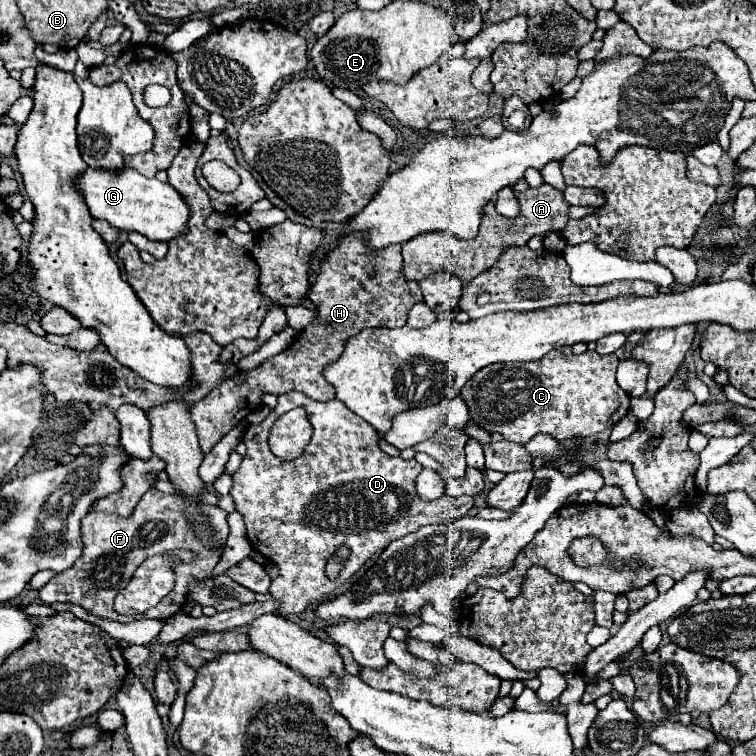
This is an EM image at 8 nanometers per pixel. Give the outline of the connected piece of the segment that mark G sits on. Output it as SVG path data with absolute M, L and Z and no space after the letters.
M86 167L82 173L78 173L74 185L82 193L92 217L104 219L116 229L138 231L154 241L170 241L186 231L188 207L184 199L170 183L162 183L156 177L148 179L136 169L108 171Z

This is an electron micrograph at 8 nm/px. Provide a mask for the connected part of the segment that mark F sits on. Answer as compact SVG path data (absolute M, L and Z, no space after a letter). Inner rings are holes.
M148 489L142 495L138 507L134 509L134 515L128 519L116 517L110 513L94 513L94 511L88 513L82 519L82 541L86 541L86 547L80 559L70 569L58 573L52 581L48 581L40 589L40 599L44 605L52 605L56 601L68 601L84 609L90 609L90 613L98 617L114 619L120 623L128 623L128 621L136 621L144 617L150 617L150 619L172 617L186 603L188 581L212 575L216 563L220 561L216 553L204 553L204 549L200 549L200 545L192 541L192 533L188 533L188 521L184 521L184 513L180 513L180 501L176 501L176 495L164 495L156 489ZM174 549L188 549L196 553L196 561L190 563L190 569L182 565L180 579L176 579L176 587L172 589L172 593L168 593L158 603L158 607L152 609L152 615L132 615L132 617L118 615L114 611L114 597L130 581L136 567L148 557L174 551Z

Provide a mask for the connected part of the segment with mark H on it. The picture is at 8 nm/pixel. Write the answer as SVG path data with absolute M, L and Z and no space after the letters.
M354 231L352 235L344 235L338 239L336 249L332 249L320 263L320 275L318 281L312 285L308 297L318 305L318 317L312 325L308 325L292 343L292 347L284 349L282 353L270 357L268 361L264 361L260 367L252 369L246 373L246 383L242 387L234 387L234 383L230 379L224 381L224 385L216 387L206 399L202 399L200 403L192 405L190 413L192 413L192 421L196 425L196 433L198 433L198 441L200 447L204 449L204 453L208 453L242 417L246 417L252 409L256 409L260 405L260 395L262 393L274 393L274 395L282 395L288 391L300 391L306 397L314 399L314 401L330 401L336 397L334 387L326 381L324 377L324 367L334 363L344 349L344 343L348 337L360 333L366 327L404 327L406 325L406 317L408 311L412 309L414 303L422 301L422 293L418 283L406 281L404 273L402 273L402 255L400 249L402 245L388 245L382 247L378 251L370 251L366 247L366 233L358 233Z

